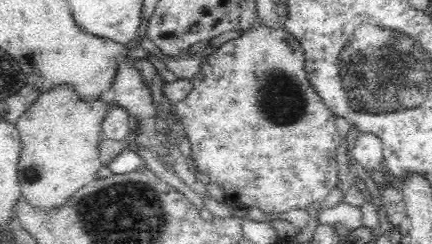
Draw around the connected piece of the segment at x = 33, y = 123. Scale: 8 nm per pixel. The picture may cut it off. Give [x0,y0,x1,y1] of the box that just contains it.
[16,83,108,212]

